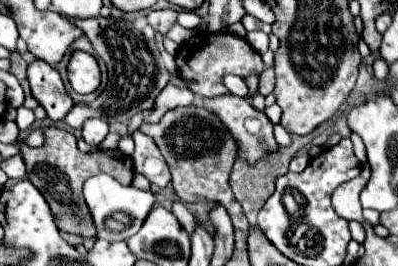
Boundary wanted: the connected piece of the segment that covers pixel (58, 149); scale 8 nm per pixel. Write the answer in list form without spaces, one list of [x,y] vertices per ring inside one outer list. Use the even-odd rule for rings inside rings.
[[[49,127],[45,129],[45,145],[39,149],[33,147],[23,147],[21,157],[27,165],[27,177],[29,181],[41,191],[45,201],[51,207],[55,225],[71,235],[81,235],[83,239],[95,237],[95,225],[91,221],[91,213],[87,209],[87,203],[83,199],[83,183],[97,173],[109,173],[115,177],[119,183],[131,183],[135,171],[133,171],[133,159],[119,149],[115,151],[91,151],[91,153],[81,153],[77,149],[77,139],[63,129]]]

